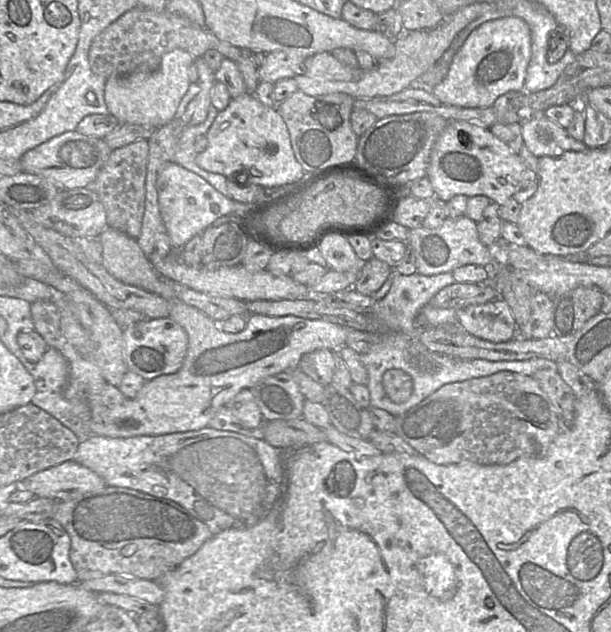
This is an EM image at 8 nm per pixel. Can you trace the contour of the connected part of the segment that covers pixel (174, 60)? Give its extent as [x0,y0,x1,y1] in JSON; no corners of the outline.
[104,49,194,129]

